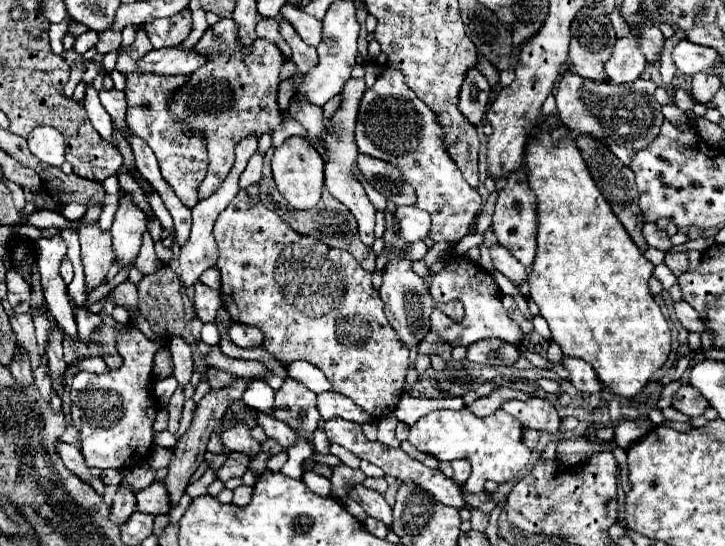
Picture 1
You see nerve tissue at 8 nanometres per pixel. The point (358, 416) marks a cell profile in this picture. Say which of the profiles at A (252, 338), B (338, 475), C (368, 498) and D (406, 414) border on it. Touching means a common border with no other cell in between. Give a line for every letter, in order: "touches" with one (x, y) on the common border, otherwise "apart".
A: apart
B: apart
C: apart
D: apart

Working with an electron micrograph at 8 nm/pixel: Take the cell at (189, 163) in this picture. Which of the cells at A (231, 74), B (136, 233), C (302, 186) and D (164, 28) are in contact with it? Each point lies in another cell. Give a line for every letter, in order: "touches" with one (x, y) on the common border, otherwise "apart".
A: touches (194, 128)
B: apart
C: apart
D: touches (148, 37)

